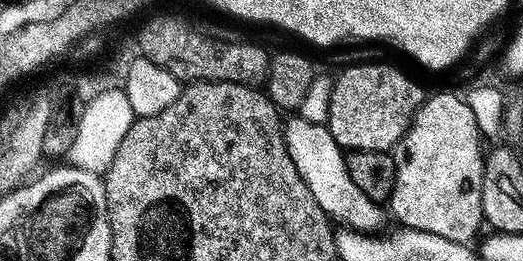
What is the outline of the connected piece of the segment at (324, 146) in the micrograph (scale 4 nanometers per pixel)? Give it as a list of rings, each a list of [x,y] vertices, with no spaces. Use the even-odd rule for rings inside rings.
[[[291,117],[286,120],[283,136],[289,157],[293,157],[297,173],[301,173],[301,181],[309,185],[309,193],[313,193],[317,205],[321,205],[328,217],[352,231],[375,233],[382,228],[379,226],[383,223],[384,208],[365,197],[365,193],[353,185],[347,168],[347,156],[337,141],[333,141],[333,133],[329,133],[326,123],[314,124],[300,117]]]

